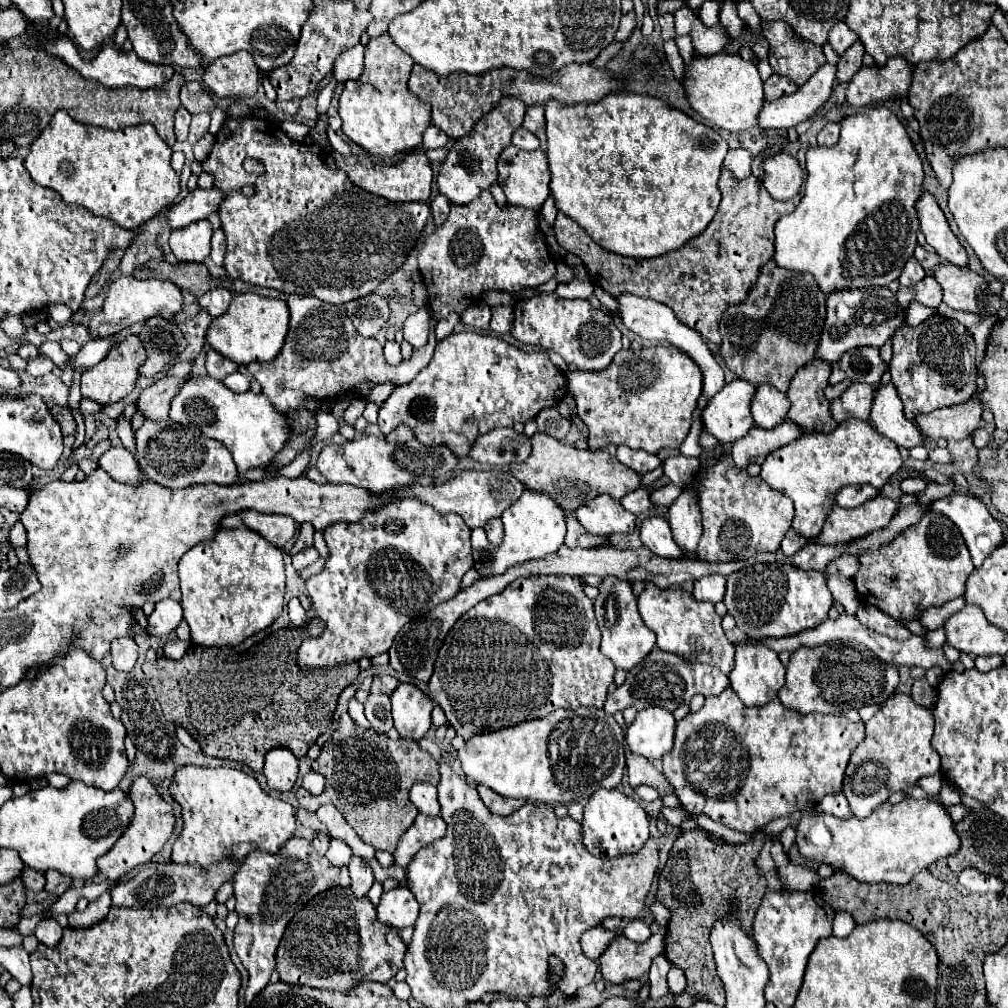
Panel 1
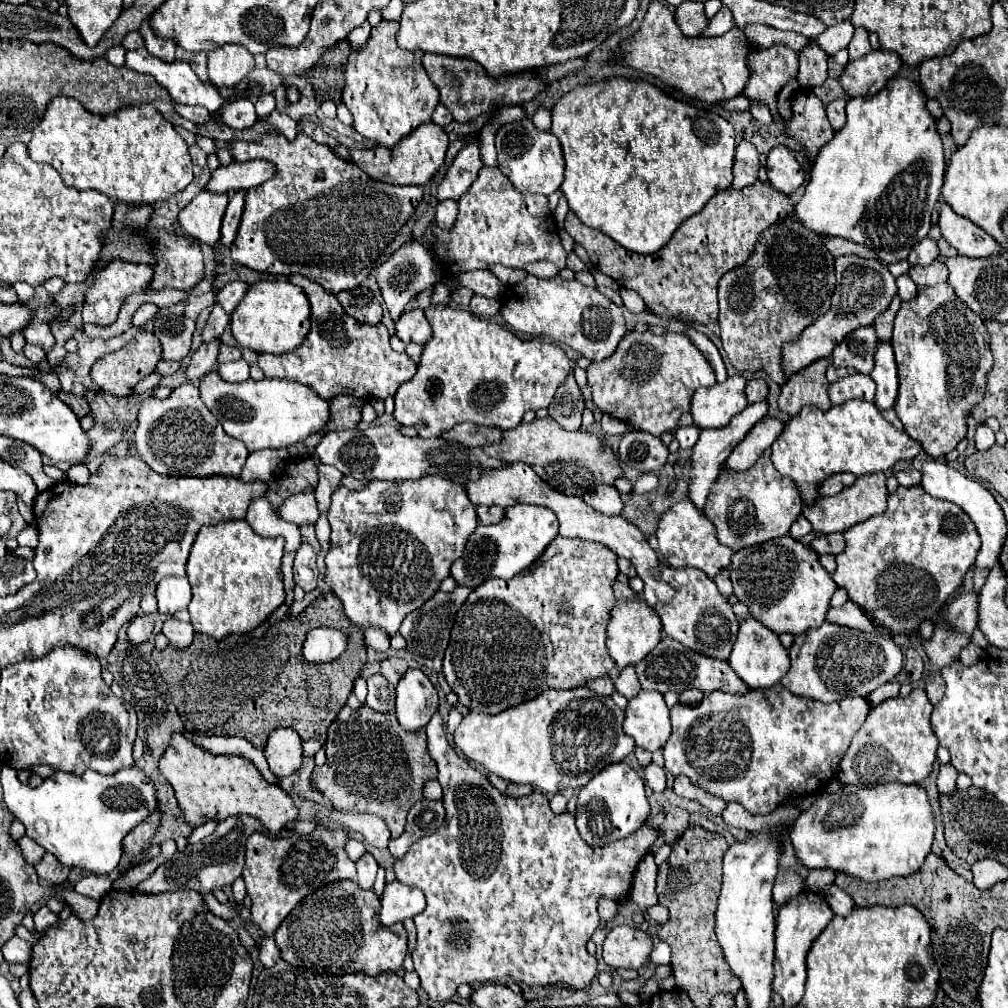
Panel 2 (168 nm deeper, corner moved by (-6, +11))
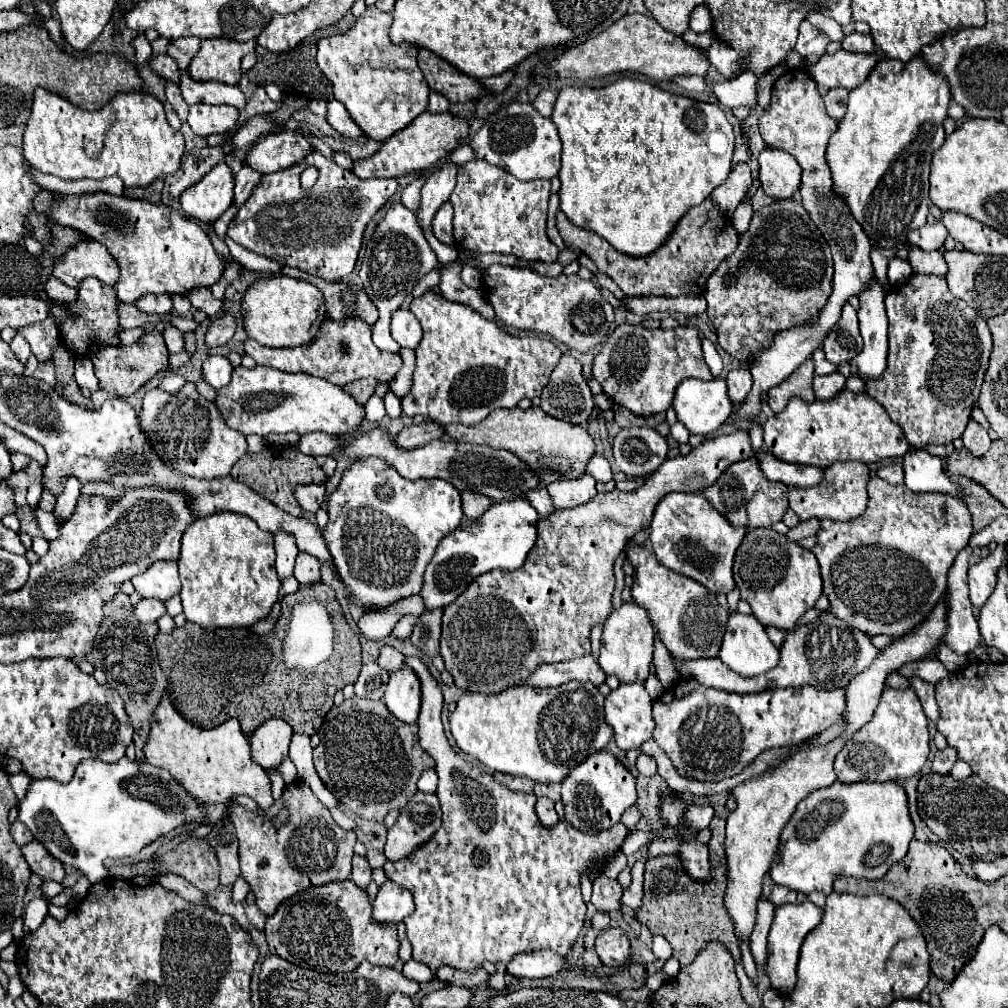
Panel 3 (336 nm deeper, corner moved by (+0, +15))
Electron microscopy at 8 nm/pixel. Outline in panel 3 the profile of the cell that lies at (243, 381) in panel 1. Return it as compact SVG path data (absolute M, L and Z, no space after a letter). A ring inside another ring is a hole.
M208 356L202 364L202 378L212 386L212 388L222 388L230 382L232 376L232 364L224 356Z

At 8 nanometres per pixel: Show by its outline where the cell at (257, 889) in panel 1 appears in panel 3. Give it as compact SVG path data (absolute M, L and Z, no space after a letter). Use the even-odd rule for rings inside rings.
M296 780L288 784L282 792L282 802L284 808L290 810L286 824L276 824L274 818L250 812L238 802L226 804L222 816L230 820L240 840L242 878L256 894L256 906L268 916L276 912L282 900L304 888L346 880L350 876L350 862L356 844L356 834L352 830L340 828L332 820L328 808L304 782Z

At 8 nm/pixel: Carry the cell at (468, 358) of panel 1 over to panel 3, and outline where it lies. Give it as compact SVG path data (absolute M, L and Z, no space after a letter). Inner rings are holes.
M430 290L426 292L424 296L420 298L414 298L412 304L410 304L410 312L418 318L418 322L422 324L422 330L424 330L424 338L420 340L420 344L416 346L416 370L414 370L414 384L412 384L412 390L408 396L402 398L402 412L408 414L408 416L426 416L426 418L432 418L432 420L438 420L440 424L454 424L454 422L462 422L462 424L478 424L482 422L492 410L496 408L514 408L522 398L534 398L534 396L540 396L542 394L542 388L548 384L548 378L550 378L550 372L554 370L556 362L560 360L562 356L562 350L556 348L556 344L552 344L550 340L544 340L544 338L518 338L518 336L510 336L508 332L504 332L494 320L486 320L484 316L480 316L478 312L474 312L470 306L464 306L464 304L458 304L458 302L450 302L446 300L442 294Z

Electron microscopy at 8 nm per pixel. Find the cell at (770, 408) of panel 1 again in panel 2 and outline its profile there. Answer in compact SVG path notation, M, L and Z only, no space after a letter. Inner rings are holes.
M752 378L752 380L748 380L746 398L748 398L748 402L768 400L770 398L770 386L768 386L768 382L764 378Z

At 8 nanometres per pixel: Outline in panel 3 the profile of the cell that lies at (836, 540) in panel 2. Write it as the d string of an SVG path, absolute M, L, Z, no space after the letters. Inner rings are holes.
M804 520L804 522L800 522L798 526L790 528L790 532L788 532L786 536L788 536L792 542L798 542L798 540L802 540L802 538L806 538L806 536L816 536L818 528L820 528L820 520Z

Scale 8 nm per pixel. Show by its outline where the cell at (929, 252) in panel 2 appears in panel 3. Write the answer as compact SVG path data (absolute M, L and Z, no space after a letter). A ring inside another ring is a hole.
M936 222L936 224L926 224L926 226L910 232L908 242L920 246L922 250L938 250L938 248L942 248L946 238L948 238L946 226L942 222Z

